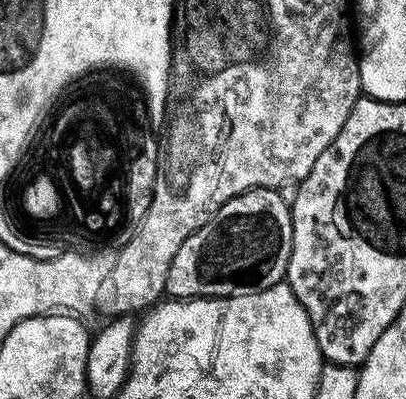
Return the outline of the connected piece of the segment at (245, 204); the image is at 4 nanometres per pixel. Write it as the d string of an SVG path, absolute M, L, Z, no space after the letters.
M256 187L254 191L245 191L242 195L235 196L230 203L222 205L209 222L202 225L191 237L187 237L187 241L183 241L179 253L175 253L173 262L169 264L168 294L177 301L182 299L230 299L236 295L250 295L256 291L265 291L268 287L278 286L286 278L289 270L289 258L293 252L293 213L286 203L284 205L281 201L277 202L275 207L263 207L274 201L274 195L276 194L267 187Z

